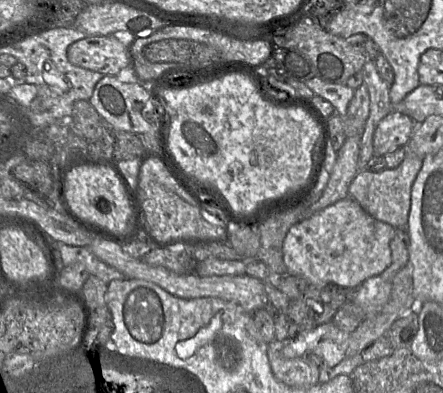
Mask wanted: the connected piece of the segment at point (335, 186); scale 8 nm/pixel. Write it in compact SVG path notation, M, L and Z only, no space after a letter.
M348 136L337 152L336 161L318 201L310 206L311 215L349 196L349 186L360 172L358 165L360 136Z

